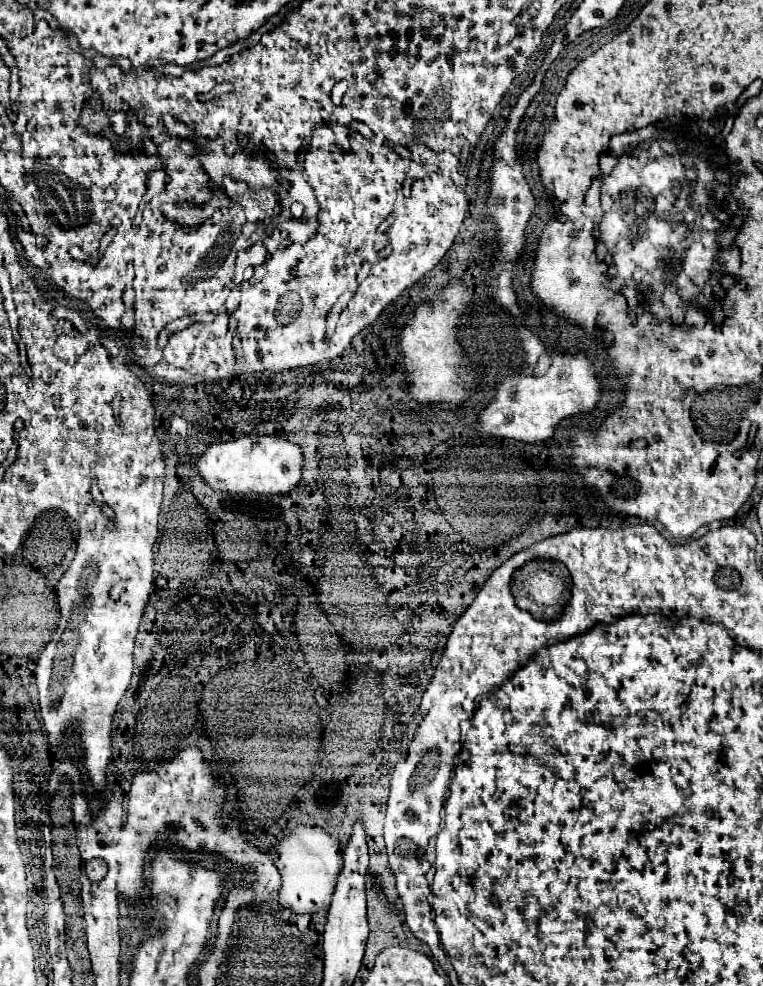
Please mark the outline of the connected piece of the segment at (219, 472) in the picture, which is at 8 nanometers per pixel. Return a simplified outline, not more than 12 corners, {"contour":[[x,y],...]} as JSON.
{"contour":[[274,435],[214,443],[196,461],[216,491],[286,495],[300,445]]}

